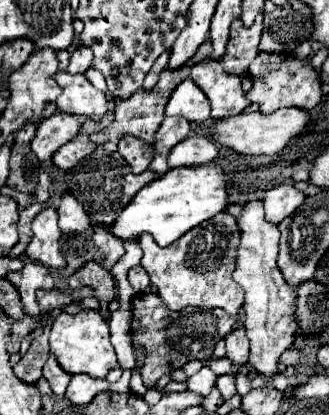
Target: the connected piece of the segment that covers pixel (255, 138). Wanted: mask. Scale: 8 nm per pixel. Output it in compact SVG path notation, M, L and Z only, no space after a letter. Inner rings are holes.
M282 108L278 112L272 114L260 114L260 112L252 112L252 114L238 114L232 118L224 118L224 120L216 120L214 126L210 128L210 136L214 142L234 150L236 154L250 154L250 156L258 156L258 154L278 154L294 136L298 136L304 126L308 124L310 114L304 110L296 110L296 108Z

